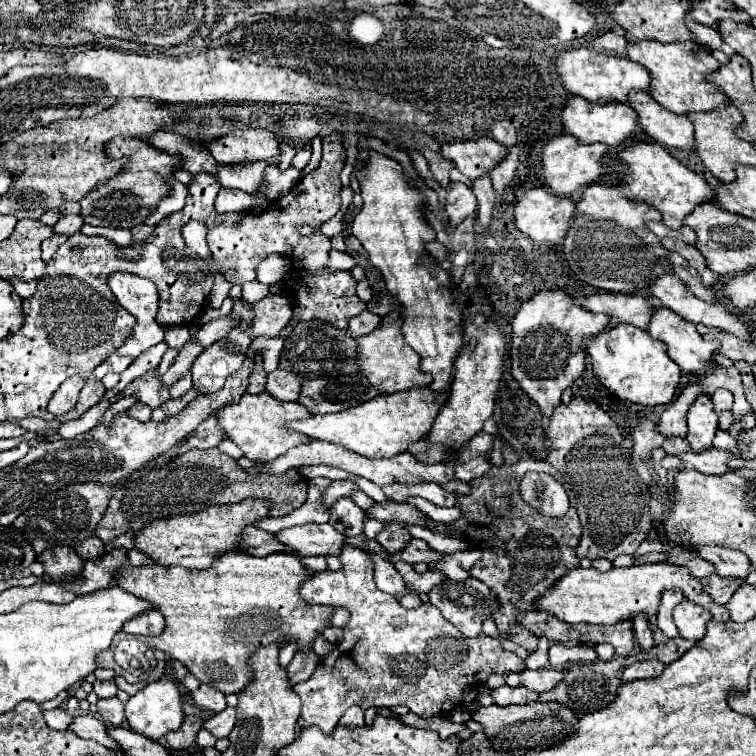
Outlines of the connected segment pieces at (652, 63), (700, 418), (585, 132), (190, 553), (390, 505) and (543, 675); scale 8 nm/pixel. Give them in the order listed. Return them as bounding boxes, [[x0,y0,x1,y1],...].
[[627,41,729,115],[685,395,719,451],[561,97,637,147],[135,499,269,569],[365,501,427,527],[505,667,563,693]]

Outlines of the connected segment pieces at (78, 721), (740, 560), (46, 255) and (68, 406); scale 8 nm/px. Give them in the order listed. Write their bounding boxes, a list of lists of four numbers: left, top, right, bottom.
[[69,715,117,749],[699,547,749,583],[41,235,67,261],[47,377,85,417]]

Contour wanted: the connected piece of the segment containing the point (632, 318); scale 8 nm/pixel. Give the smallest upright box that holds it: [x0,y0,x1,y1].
[579,293,653,329]

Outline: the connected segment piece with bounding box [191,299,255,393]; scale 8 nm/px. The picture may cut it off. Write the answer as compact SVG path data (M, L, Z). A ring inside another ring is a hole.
M237 299L233 309L231 309L231 319L237 321L237 325L231 329L231 337L227 339L219 339L215 341L211 347L205 347L203 353L195 359L193 367L191 367L191 373L193 373L193 385L197 387L199 393L215 393L223 387L223 383L227 381L227 377L231 377L235 371L239 371L239 367L243 365L245 361L245 355L247 355L247 349L253 341L253 335L249 335L249 329L251 329L251 319L255 317L255 311L251 307L251 303L243 301L243 299Z

